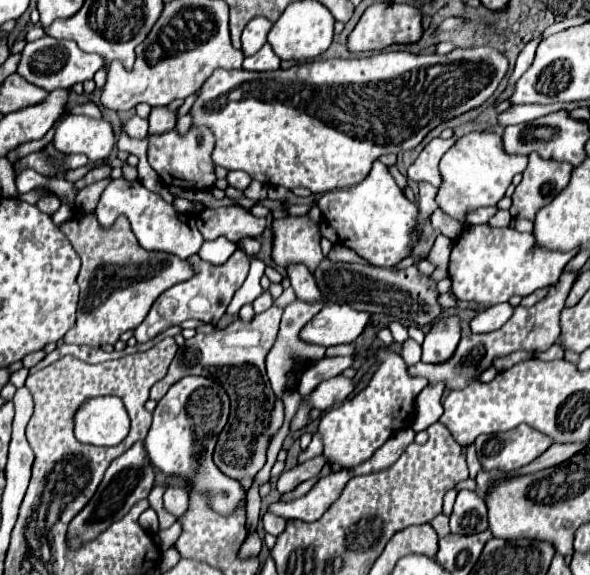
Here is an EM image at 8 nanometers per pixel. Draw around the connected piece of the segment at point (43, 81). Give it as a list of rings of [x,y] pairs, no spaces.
[[[42,37],[32,43],[26,43],[16,73],[28,79],[28,83],[34,83],[36,87],[42,87],[50,93],[54,89],[60,89],[60,83],[84,83],[86,79],[92,79],[102,65],[106,65],[106,59],[102,59],[102,55],[84,53],[74,41]]]

